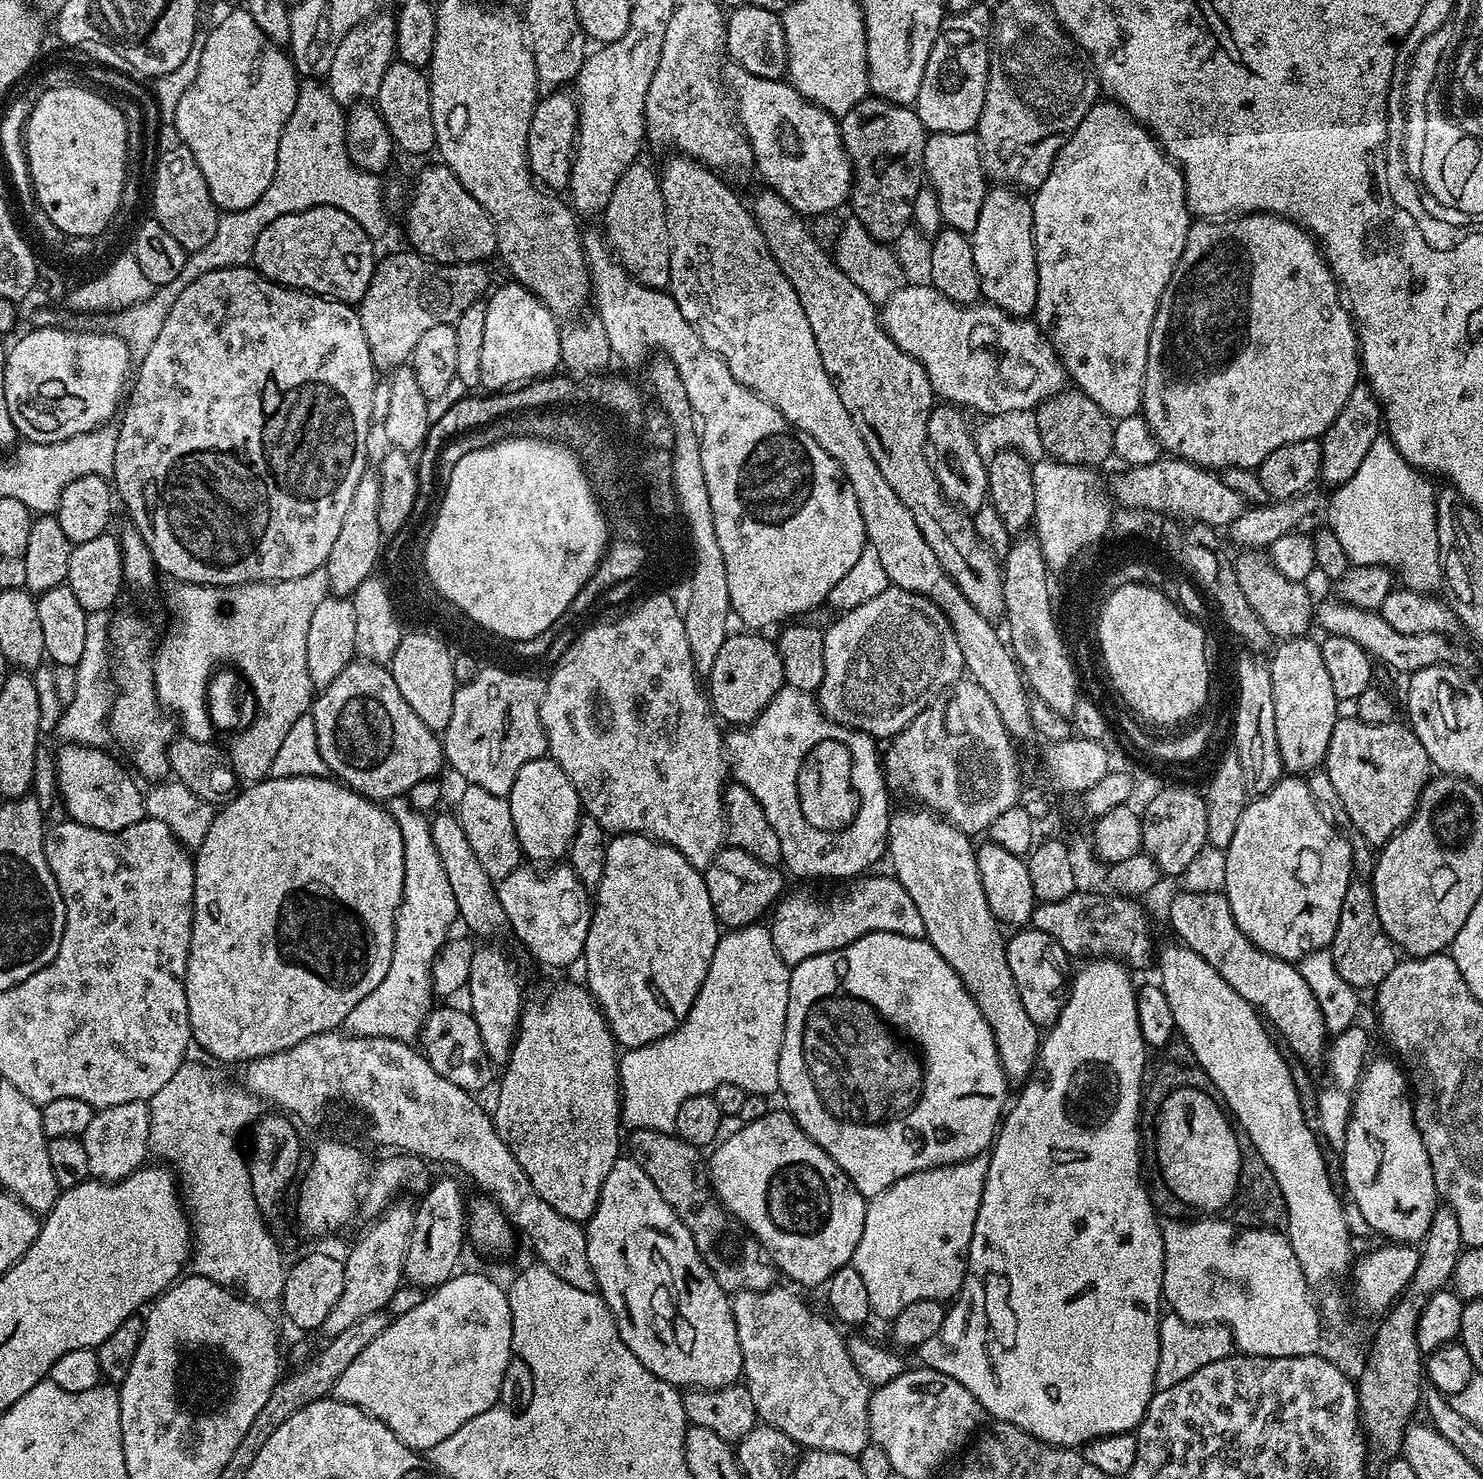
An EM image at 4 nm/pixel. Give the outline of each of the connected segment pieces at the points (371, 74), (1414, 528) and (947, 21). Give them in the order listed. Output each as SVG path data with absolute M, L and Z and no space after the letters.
M377 14L362 21L346 38L342 38L342 46L334 53L334 62L330 62L330 70L326 77L329 90L342 106L356 104L359 100L371 101L378 94L378 86L382 86L382 74L394 63L396 56L396 17L389 14Z
M1382 434L1367 450L1357 473L1333 491L1335 493L1328 506L1326 524L1335 532L1351 565L1382 565L1391 568L1407 589L1430 594L1441 587L1443 572L1438 546L1436 488L1427 480L1419 469L1402 458L1391 437Z
M979 2L967 12L945 15L940 33L934 38L934 46L930 46L930 58L926 58L926 74L922 74L922 86L918 90L914 105L922 126L929 133L962 134L973 131L979 120L981 123L988 103L988 50L991 28L992 12L984 2Z

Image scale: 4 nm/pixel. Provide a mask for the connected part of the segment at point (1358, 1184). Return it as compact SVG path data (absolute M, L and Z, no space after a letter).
M1395 1059L1367 1061L1358 1077L1352 1097L1352 1111L1348 1117L1344 1155L1344 1184L1360 1211L1360 1216L1376 1232L1381 1232L1392 1242L1423 1241L1438 1207L1438 1193L1434 1182L1434 1170L1422 1142L1422 1134L1416 1125L1410 1081L1405 1069Z

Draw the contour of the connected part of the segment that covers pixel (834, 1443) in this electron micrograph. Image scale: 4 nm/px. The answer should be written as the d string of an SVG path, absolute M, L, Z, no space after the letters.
M773 1286L764 1292L746 1290L731 1297L744 1359L742 1380L750 1390L750 1398L754 1398L756 1415L763 1423L782 1430L782 1434L790 1434L801 1449L826 1450L859 1457L860 1451L870 1442L870 1386L858 1372L858 1366L854 1366L845 1337L840 1337L841 1329L831 1319L828 1321L822 1316L815 1316L806 1301L799 1300L794 1293L780 1287Z

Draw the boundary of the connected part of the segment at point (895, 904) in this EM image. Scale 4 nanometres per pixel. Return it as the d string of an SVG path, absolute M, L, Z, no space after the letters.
M887 875L856 880L841 896L832 896L829 900L819 900L818 897L807 896L804 892L796 892L793 896L785 895L771 913L773 916L770 931L774 950L778 950L778 954L787 964L795 966L806 962L806 958L850 946L850 942L871 932L923 937L922 914L918 914L914 898L906 894L895 875Z

